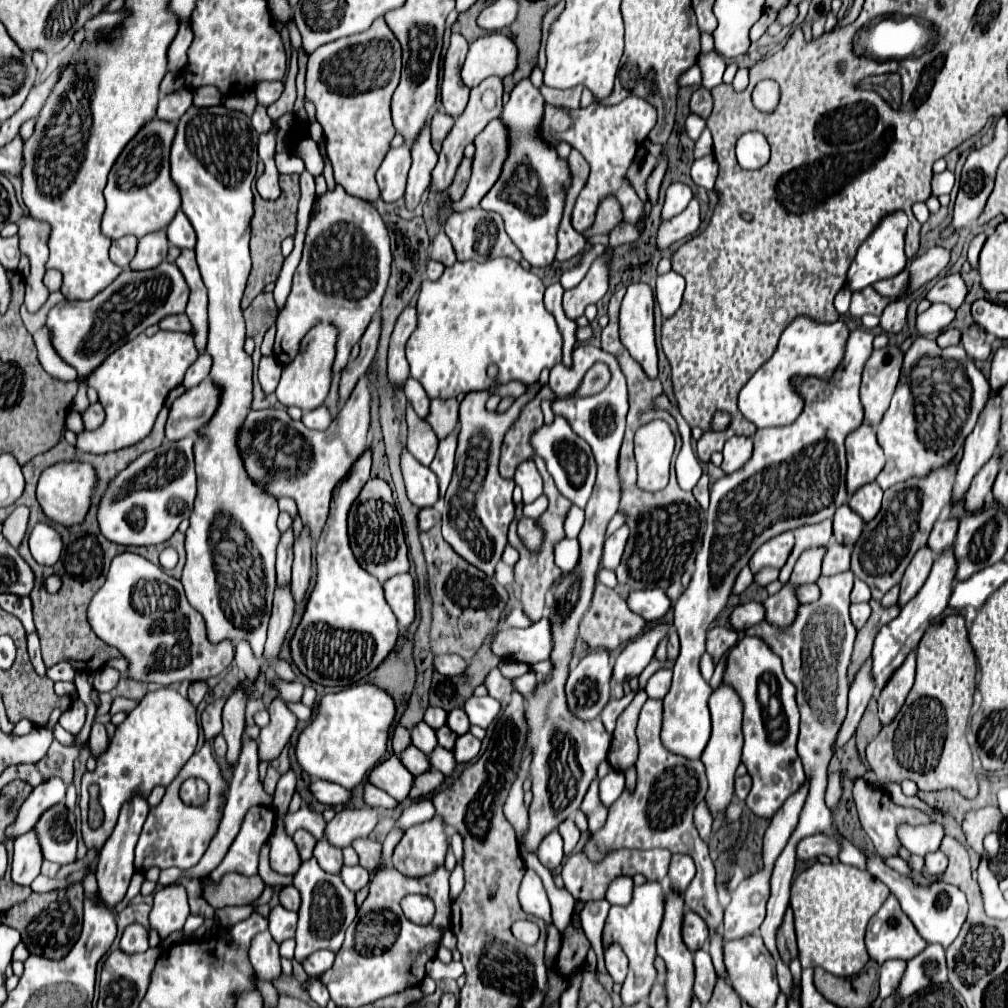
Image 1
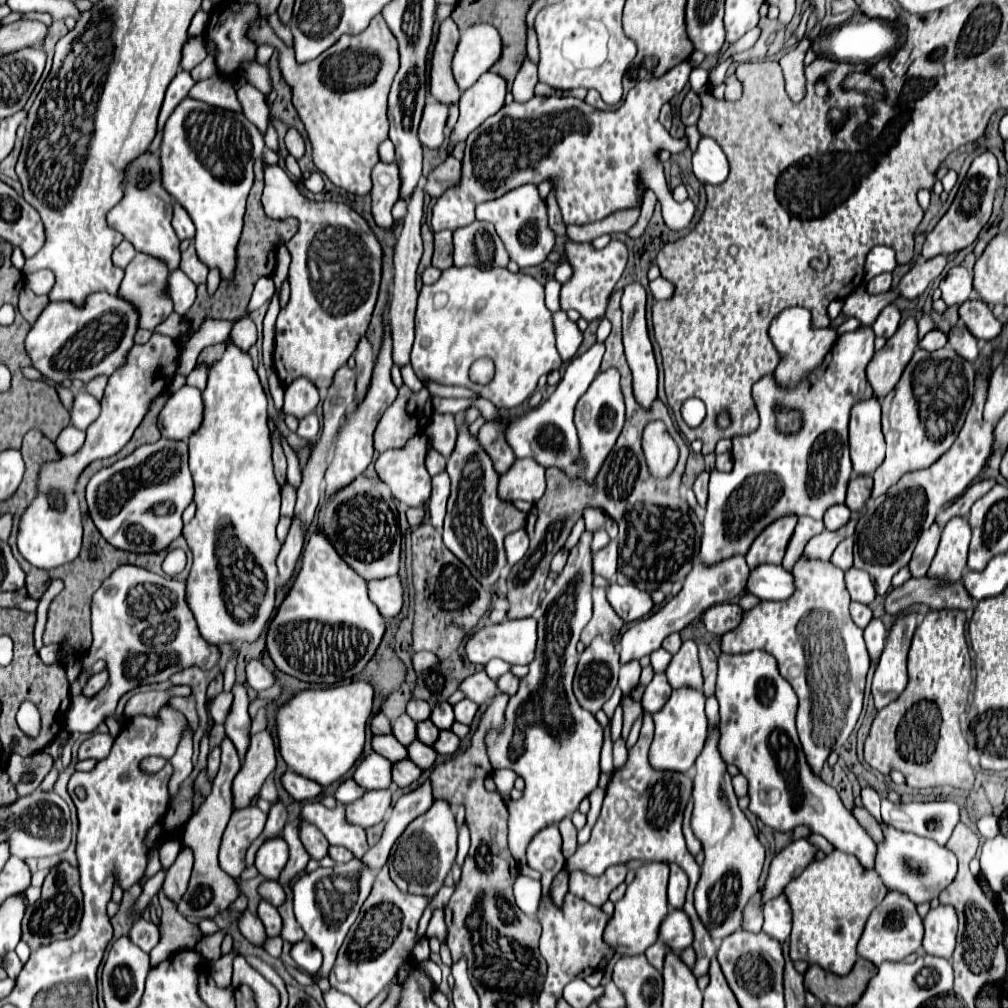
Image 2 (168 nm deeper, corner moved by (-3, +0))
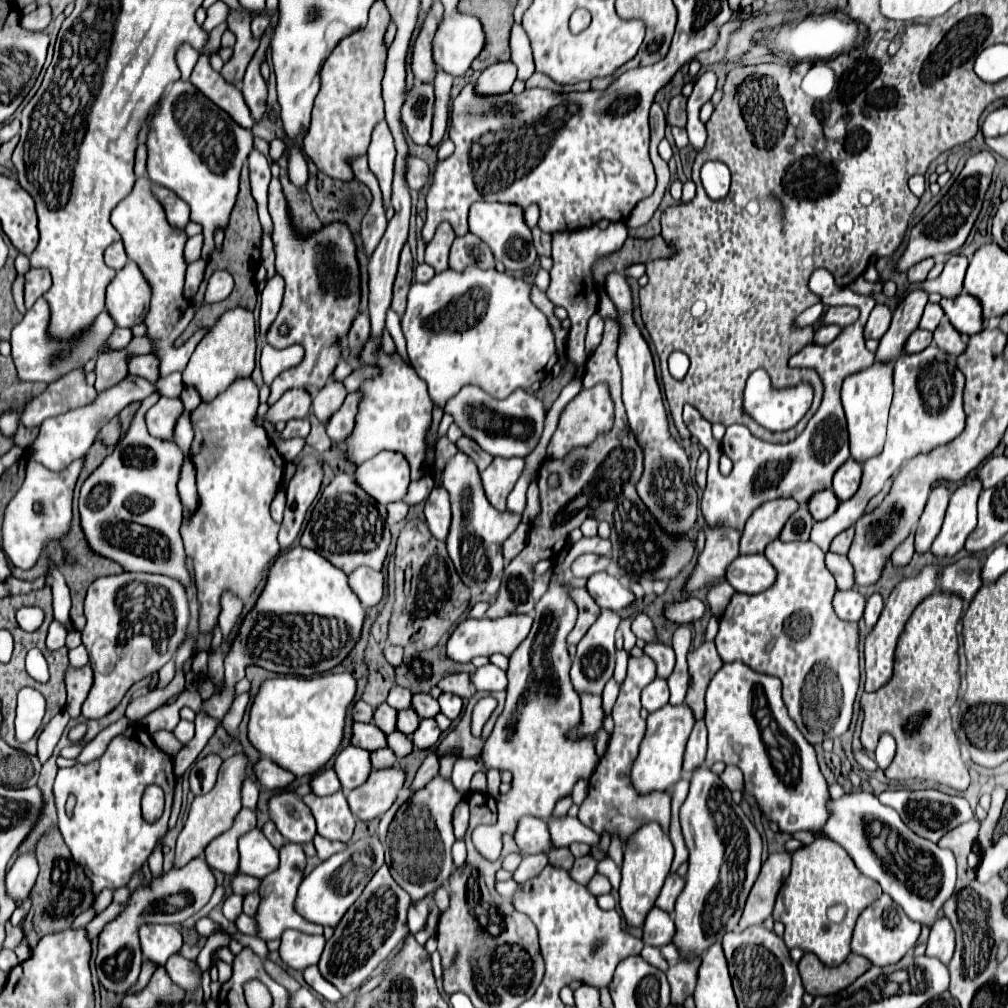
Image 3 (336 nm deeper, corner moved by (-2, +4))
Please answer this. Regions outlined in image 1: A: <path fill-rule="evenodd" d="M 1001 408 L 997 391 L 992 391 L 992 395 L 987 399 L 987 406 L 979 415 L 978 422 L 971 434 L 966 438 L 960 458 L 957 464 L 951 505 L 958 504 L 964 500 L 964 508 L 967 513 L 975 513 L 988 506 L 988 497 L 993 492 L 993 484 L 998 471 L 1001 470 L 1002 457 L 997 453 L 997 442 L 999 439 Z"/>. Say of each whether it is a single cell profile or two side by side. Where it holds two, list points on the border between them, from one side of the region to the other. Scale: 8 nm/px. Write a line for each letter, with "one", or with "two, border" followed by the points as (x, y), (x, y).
A: two, border (995, 451), (971, 479), (964, 499)

